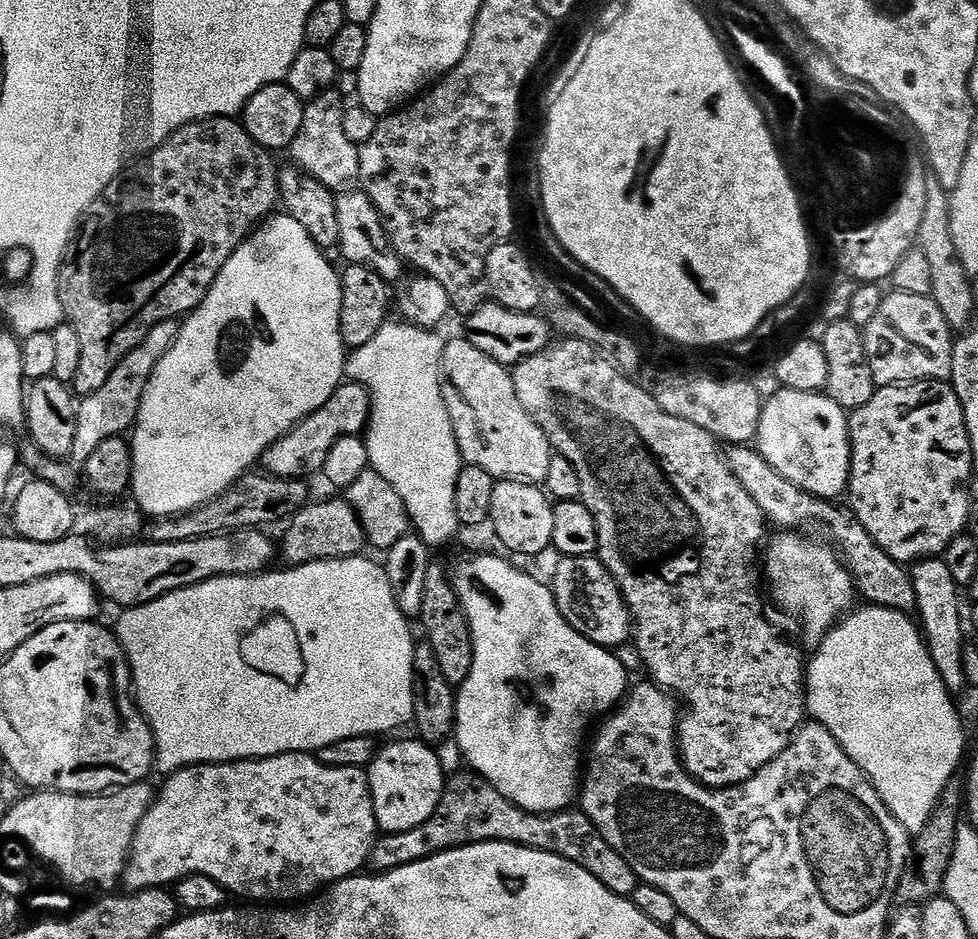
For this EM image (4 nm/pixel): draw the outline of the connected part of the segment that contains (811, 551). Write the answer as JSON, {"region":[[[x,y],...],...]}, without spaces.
{"region":[[[783,530],[775,534],[777,536],[773,540],[771,537],[767,541],[766,551],[762,556],[763,579],[764,576],[768,579],[768,588],[772,591],[773,598],[786,611],[804,616],[805,642],[819,646],[828,632],[857,603],[856,584],[835,547],[829,546],[823,539],[811,540],[808,537],[811,535]]]}

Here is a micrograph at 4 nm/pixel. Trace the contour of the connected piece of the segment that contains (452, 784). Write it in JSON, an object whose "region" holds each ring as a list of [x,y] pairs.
{"region":[[[461,770],[447,777],[438,810],[426,822],[422,822],[422,826],[381,835],[372,848],[367,867],[376,874],[393,872],[402,866],[437,856],[440,852],[449,852],[452,848],[490,842],[517,844],[566,858],[582,866],[582,870],[594,874],[594,878],[598,878],[598,882],[602,882],[602,886],[606,886],[606,890],[615,896],[632,897],[638,883],[630,862],[626,862],[626,858],[622,858],[622,854],[618,854],[618,850],[614,850],[614,846],[602,838],[592,819],[582,810],[527,812],[498,794],[489,780],[471,770]]]}

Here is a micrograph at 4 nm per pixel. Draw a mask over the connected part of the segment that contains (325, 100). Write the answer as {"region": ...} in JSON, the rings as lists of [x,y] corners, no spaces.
{"region":[[[336,90],[323,92],[318,98],[307,101],[304,106],[302,130],[294,138],[290,149],[295,167],[301,168],[306,175],[312,176],[322,186],[333,190],[344,190],[348,184],[360,179],[360,149],[357,141],[348,137],[348,128],[344,125],[344,100]]]}

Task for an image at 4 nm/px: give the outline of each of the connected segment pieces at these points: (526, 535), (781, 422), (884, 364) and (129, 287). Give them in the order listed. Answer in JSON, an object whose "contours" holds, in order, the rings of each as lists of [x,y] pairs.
{"contours":[[[[497,480],[494,486],[494,499],[490,505],[490,528],[496,531],[500,544],[509,548],[516,556],[540,556],[544,551],[552,548],[552,535],[554,534],[554,504],[543,487],[527,484],[525,480]]],[[[780,388],[763,401],[755,443],[758,451],[794,486],[832,502],[848,490],[850,466],[849,413],[827,394]]],[[[889,291],[862,331],[870,374],[874,374],[877,388],[913,384],[916,380],[951,381],[954,330],[931,296]]],[[[212,116],[209,120],[195,120],[193,124],[187,124],[179,128],[159,148],[148,153],[139,162],[120,173],[110,186],[106,186],[104,193],[85,210],[80,217],[80,223],[76,226],[76,234],[72,237],[72,243],[68,245],[68,253],[64,255],[64,261],[60,267],[60,281],[58,292],[60,293],[60,312],[63,319],[70,326],[74,326],[74,334],[78,334],[78,343],[82,346],[82,362],[78,362],[78,374],[74,374],[71,387],[77,397],[83,398],[102,390],[106,386],[106,378],[114,374],[114,366],[130,354],[158,326],[167,320],[180,320],[193,312],[206,298],[212,283],[218,278],[222,266],[240,248],[240,245],[252,235],[254,229],[265,218],[273,215],[280,199],[280,174],[278,164],[275,164],[273,153],[267,148],[258,146],[254,138],[245,130],[239,119],[227,116]]]]}

